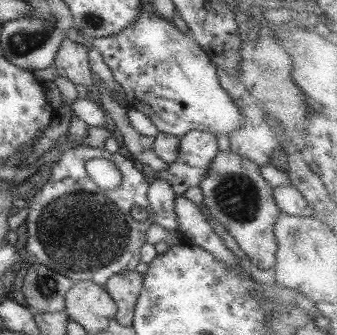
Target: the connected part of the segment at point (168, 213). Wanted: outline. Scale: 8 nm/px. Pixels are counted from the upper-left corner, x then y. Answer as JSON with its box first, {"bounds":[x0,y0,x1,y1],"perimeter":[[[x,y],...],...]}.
{"bounds":[147,179,178,234],"perimeter":[[[156,179],[147,191],[147,200],[155,216],[155,222],[167,232],[178,234],[178,221],[175,211],[176,193],[168,181]]]}

